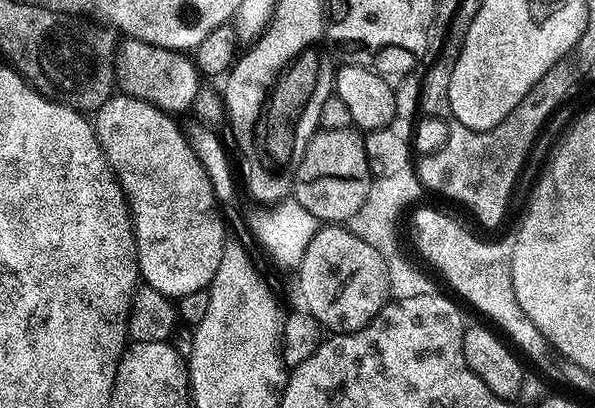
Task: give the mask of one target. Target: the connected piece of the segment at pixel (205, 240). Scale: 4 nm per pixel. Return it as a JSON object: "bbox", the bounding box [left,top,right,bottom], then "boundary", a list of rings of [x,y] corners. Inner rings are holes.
{"bbox":[94,93,226,301],"boundary":[[[123,93],[113,94],[106,105],[94,112],[94,126],[102,153],[128,198],[136,233],[136,265],[140,268],[140,279],[147,286],[179,301],[186,293],[198,293],[211,287],[212,279],[222,265],[226,232],[210,177],[206,177],[206,169],[188,143],[181,124],[172,119],[175,118],[169,112],[160,111],[153,103]]]}

